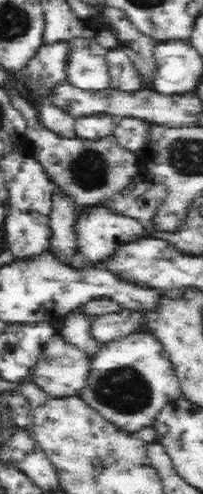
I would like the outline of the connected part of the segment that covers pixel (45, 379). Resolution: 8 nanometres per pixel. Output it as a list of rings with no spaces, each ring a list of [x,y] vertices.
[[[59,332],[51,338],[51,342],[46,344],[43,356],[39,358],[39,364],[35,368],[35,374],[31,381],[35,381],[39,387],[43,387],[45,392],[55,398],[81,397],[83,390],[87,388],[87,382],[90,382],[91,359],[87,358],[83,352],[69,344]]]

